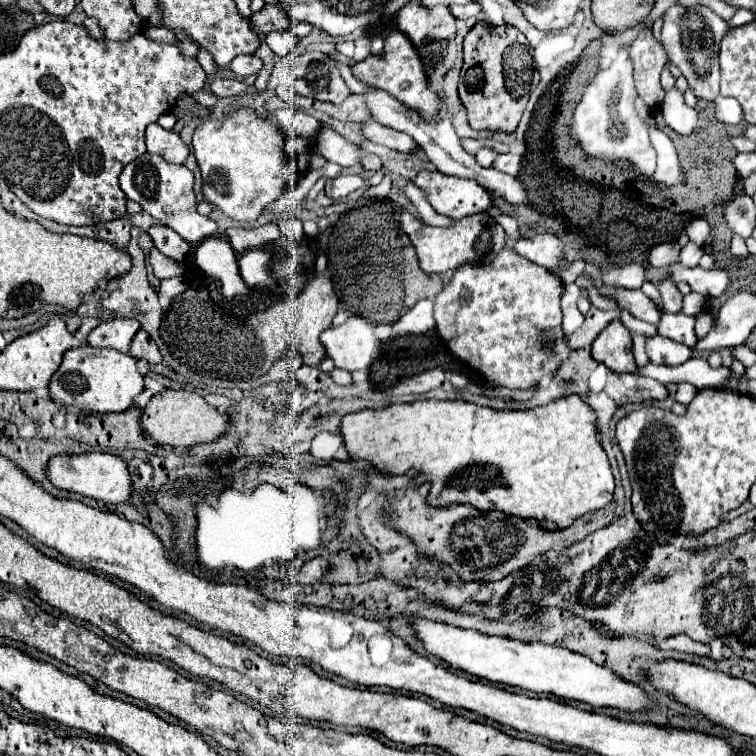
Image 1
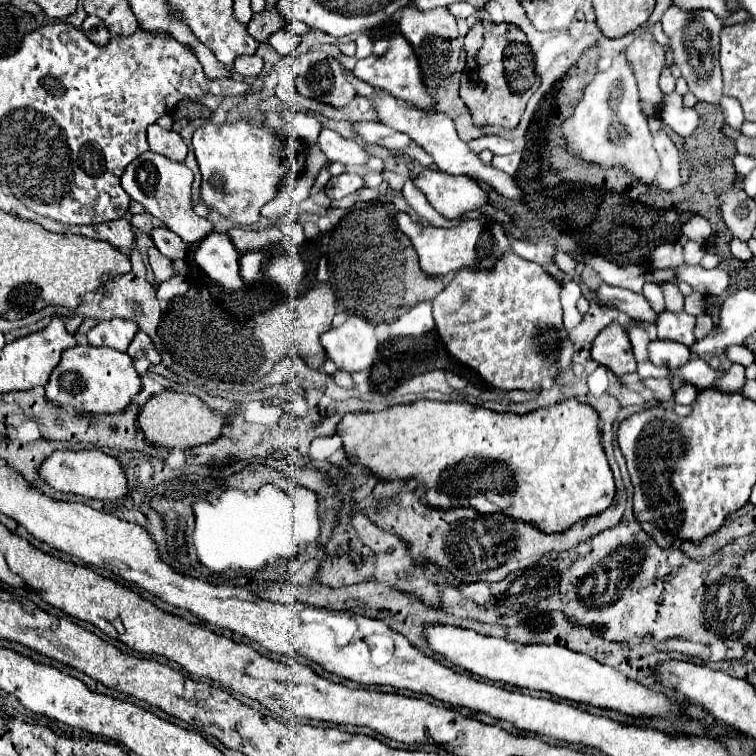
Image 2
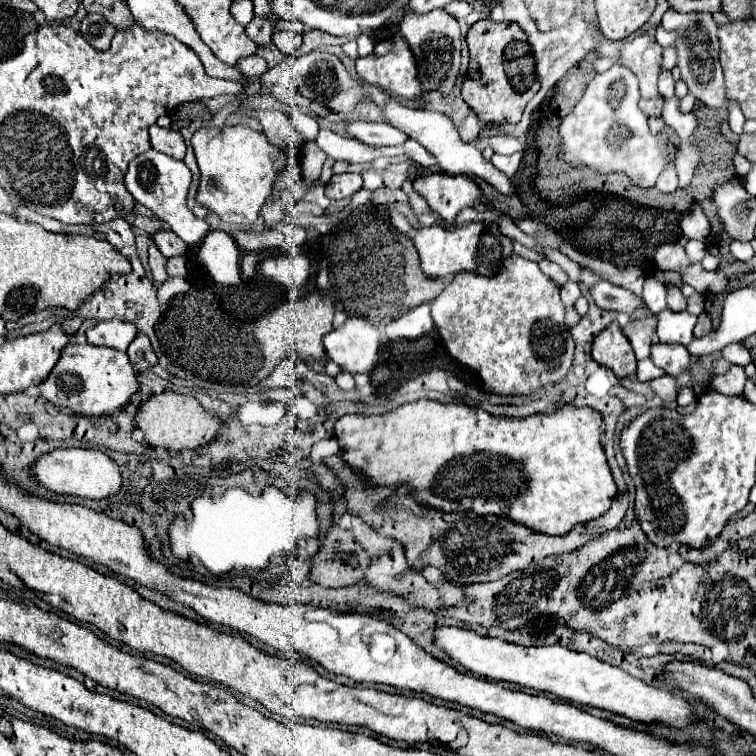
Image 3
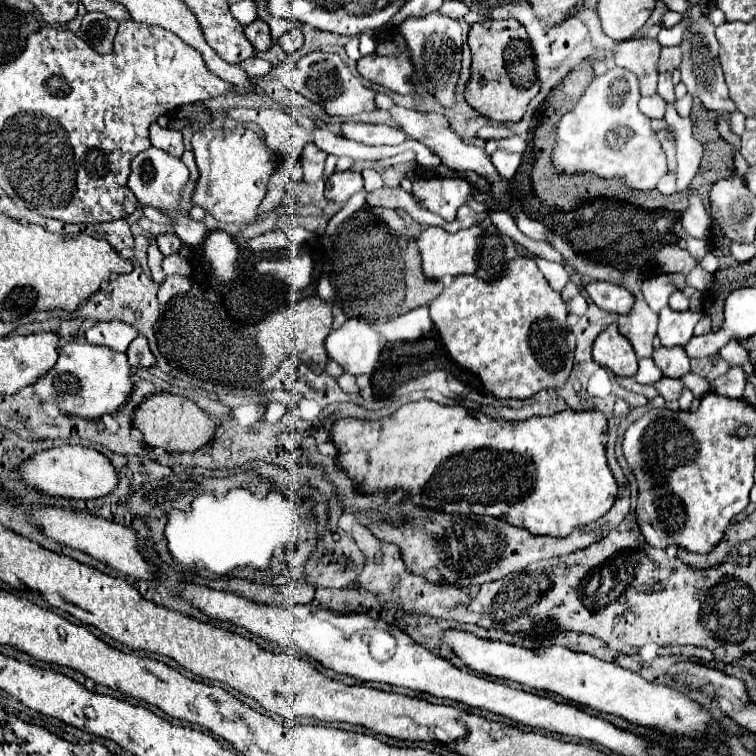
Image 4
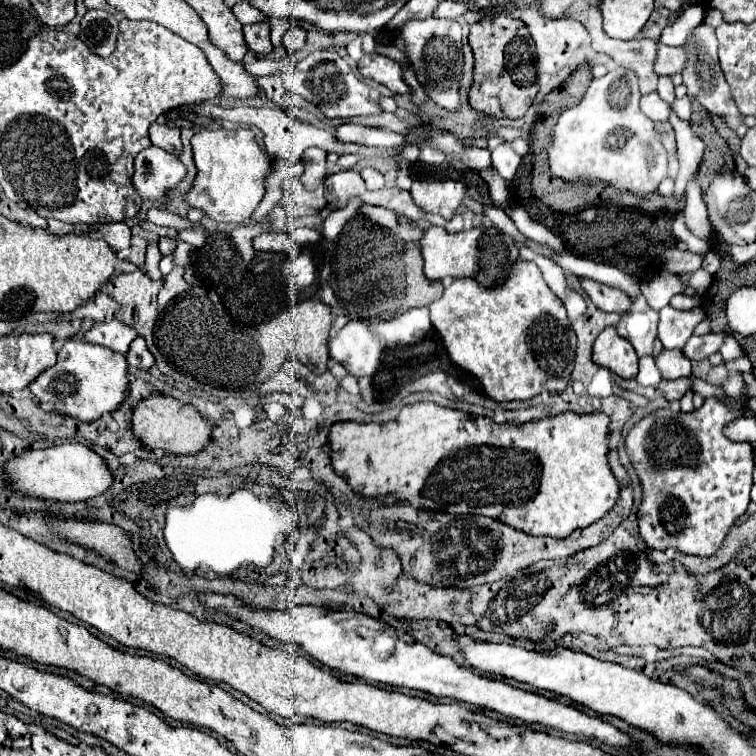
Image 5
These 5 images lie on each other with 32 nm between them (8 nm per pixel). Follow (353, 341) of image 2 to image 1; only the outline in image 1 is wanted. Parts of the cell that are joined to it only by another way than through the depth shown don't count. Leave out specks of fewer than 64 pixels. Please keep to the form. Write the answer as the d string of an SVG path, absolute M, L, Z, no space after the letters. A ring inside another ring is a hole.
M350 316L344 324L322 332L320 342L336 368L354 372L366 370L378 358L378 338L374 326L360 316Z

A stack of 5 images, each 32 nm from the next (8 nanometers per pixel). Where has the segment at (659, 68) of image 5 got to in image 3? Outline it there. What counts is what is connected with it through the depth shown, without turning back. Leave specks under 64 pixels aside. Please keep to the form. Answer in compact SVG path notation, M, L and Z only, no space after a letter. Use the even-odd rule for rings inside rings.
M674 46L664 48L664 56L662 56L662 70L672 70L678 64L678 50Z

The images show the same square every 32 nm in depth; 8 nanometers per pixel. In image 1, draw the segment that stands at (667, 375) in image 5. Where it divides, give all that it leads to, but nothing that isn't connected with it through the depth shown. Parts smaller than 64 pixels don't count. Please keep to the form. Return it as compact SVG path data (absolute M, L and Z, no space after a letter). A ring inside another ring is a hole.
M662 336L648 338L646 352L650 356L650 362L664 364L664 366L680 366L692 358L692 350L688 346L676 344L668 338L662 338Z

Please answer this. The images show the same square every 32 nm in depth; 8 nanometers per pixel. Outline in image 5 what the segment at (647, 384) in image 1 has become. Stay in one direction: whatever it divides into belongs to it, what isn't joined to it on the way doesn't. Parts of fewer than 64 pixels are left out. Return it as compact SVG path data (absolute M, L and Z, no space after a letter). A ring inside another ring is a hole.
M680 378L680 380L662 380L660 386L658 386L666 400L672 402L672 400L680 400L684 396L684 392L688 392L692 388L692 378Z

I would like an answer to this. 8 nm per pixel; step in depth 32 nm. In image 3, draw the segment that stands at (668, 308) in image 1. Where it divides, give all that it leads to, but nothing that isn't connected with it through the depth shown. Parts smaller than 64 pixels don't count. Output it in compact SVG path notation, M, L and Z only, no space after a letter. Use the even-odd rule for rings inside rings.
M672 286L670 292L668 292L668 308L674 310L674 312L686 310L686 298L684 298L684 294L680 292L680 288L676 288L676 286Z

